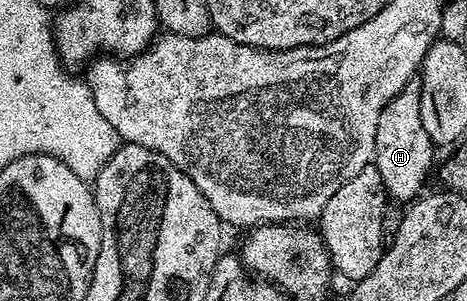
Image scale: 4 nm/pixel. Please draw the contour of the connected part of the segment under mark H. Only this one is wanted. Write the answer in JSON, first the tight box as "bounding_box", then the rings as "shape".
{"bounding_box":[374,82,438,205],"shape":[[[419,82],[407,83],[382,109],[382,117],[378,117],[374,149],[376,150],[374,165],[382,175],[382,185],[389,200],[396,202],[397,199],[401,205],[413,202],[425,190],[424,182],[428,179],[432,158],[438,151],[437,144],[432,141],[432,135],[426,133],[420,104]]]}

